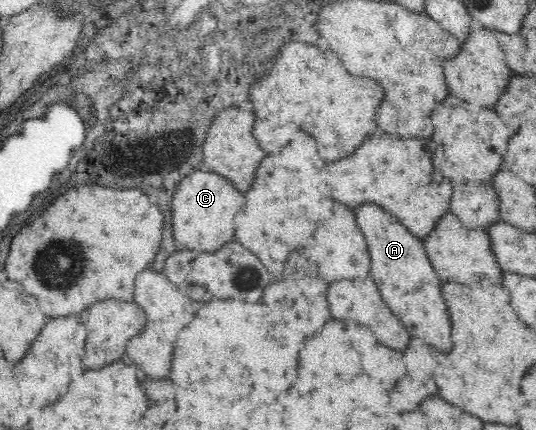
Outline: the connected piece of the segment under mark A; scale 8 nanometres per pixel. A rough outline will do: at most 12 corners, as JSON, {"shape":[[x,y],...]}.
{"shape":[[380,206],[356,208],[370,276],[410,334],[452,348],[423,242]]}

